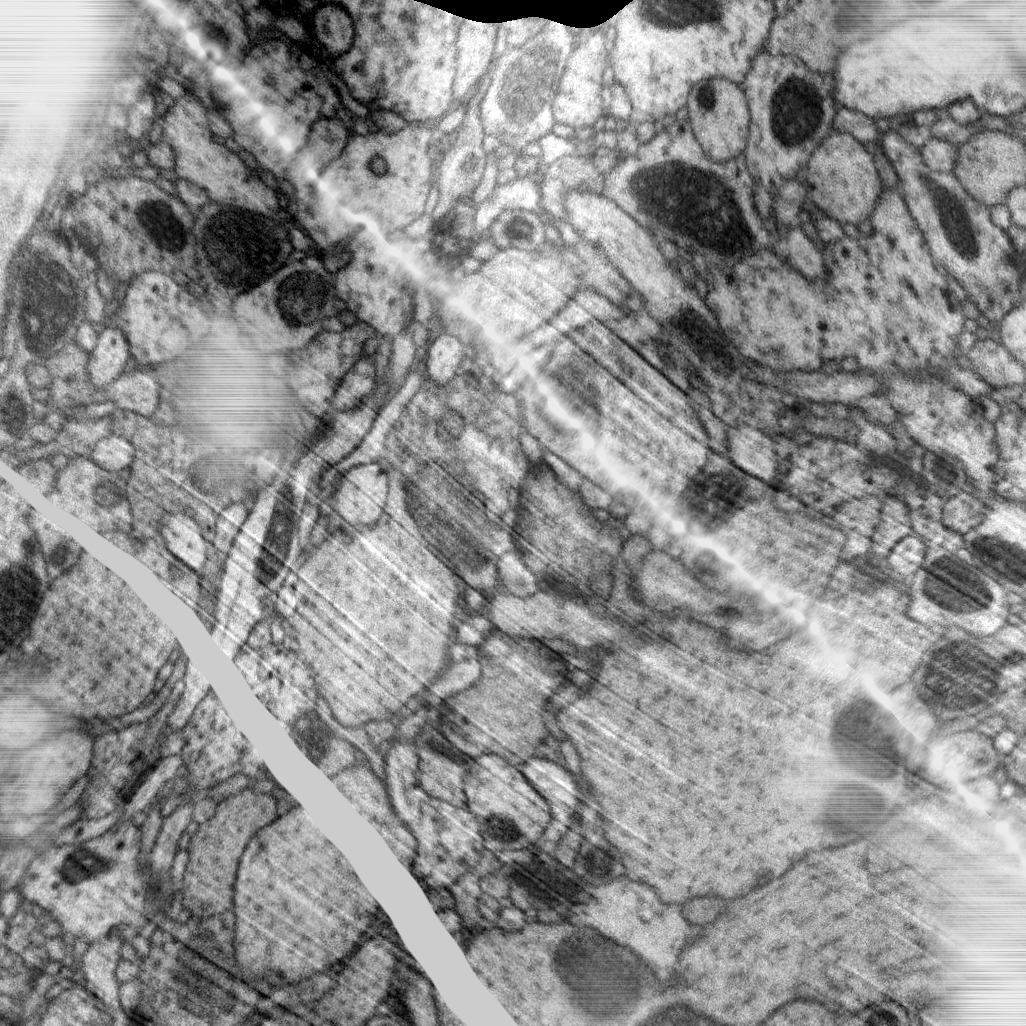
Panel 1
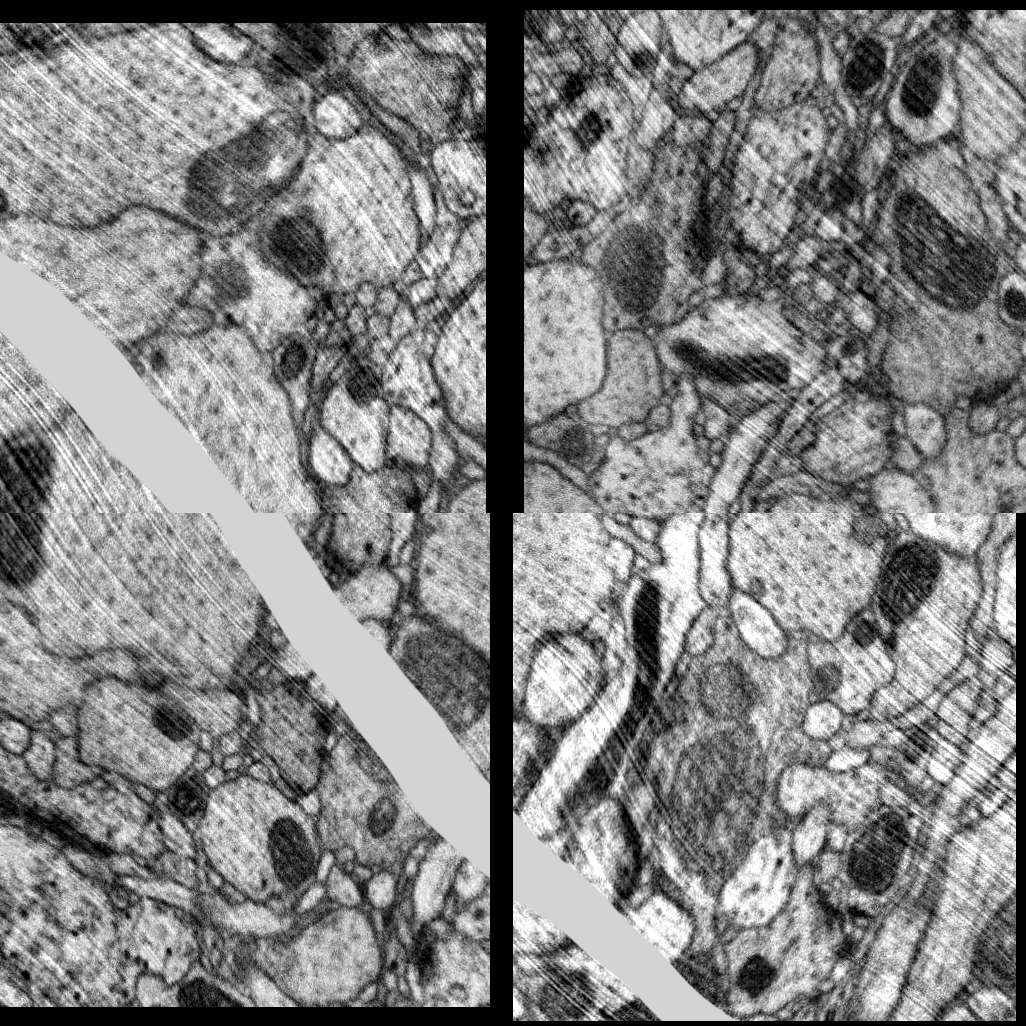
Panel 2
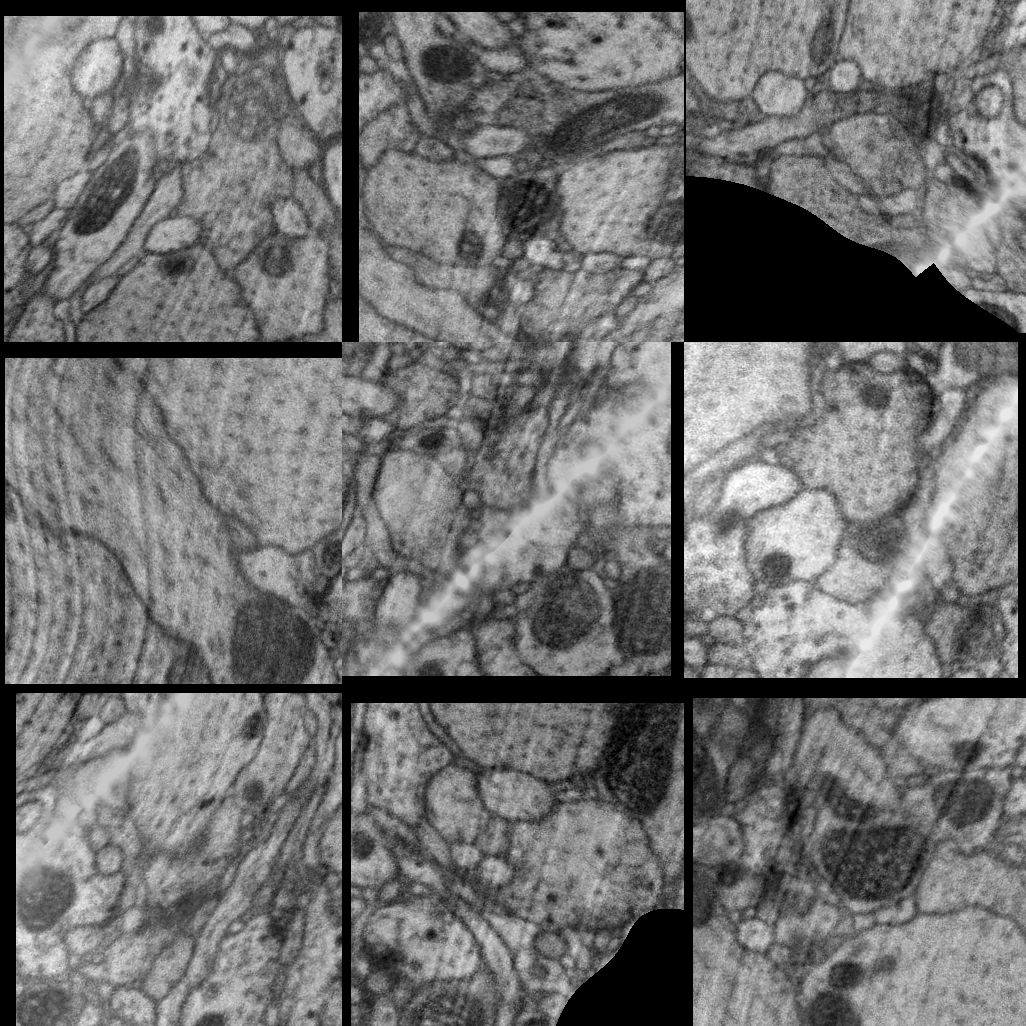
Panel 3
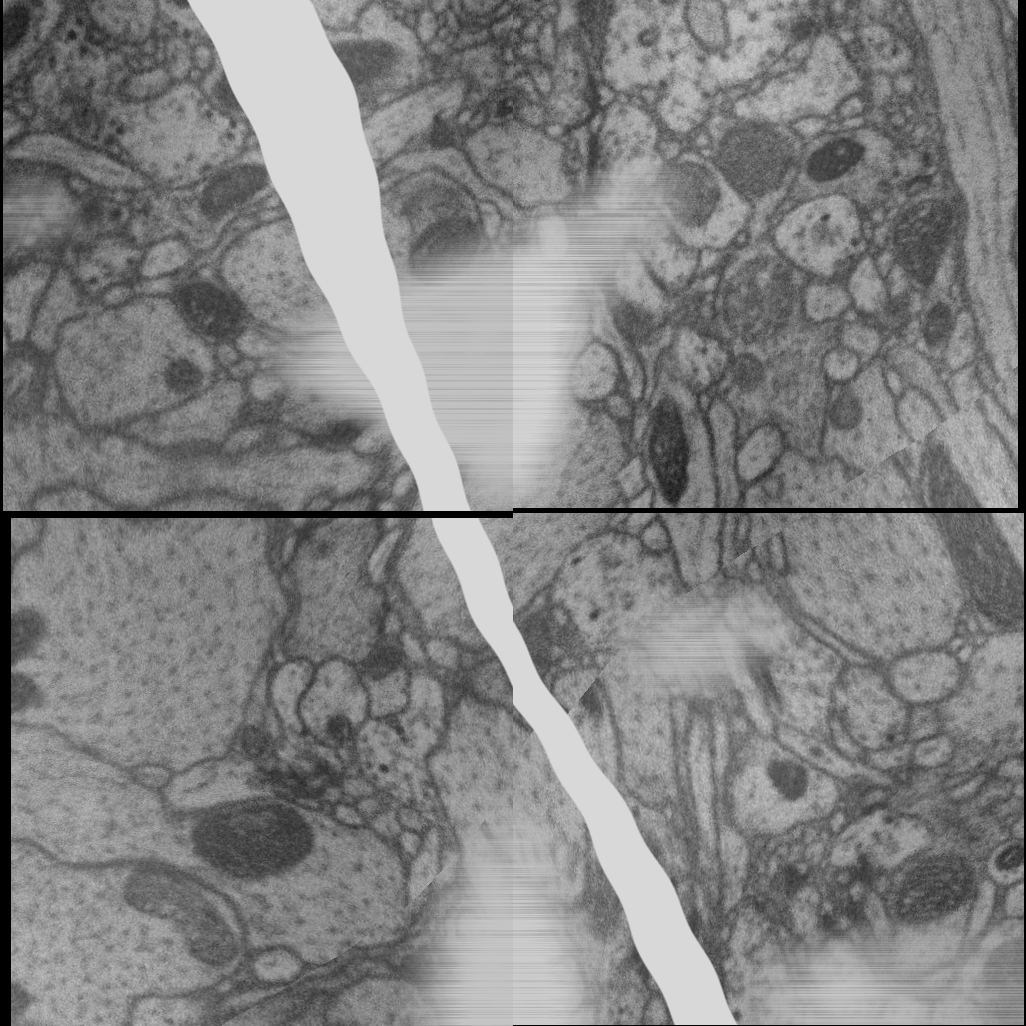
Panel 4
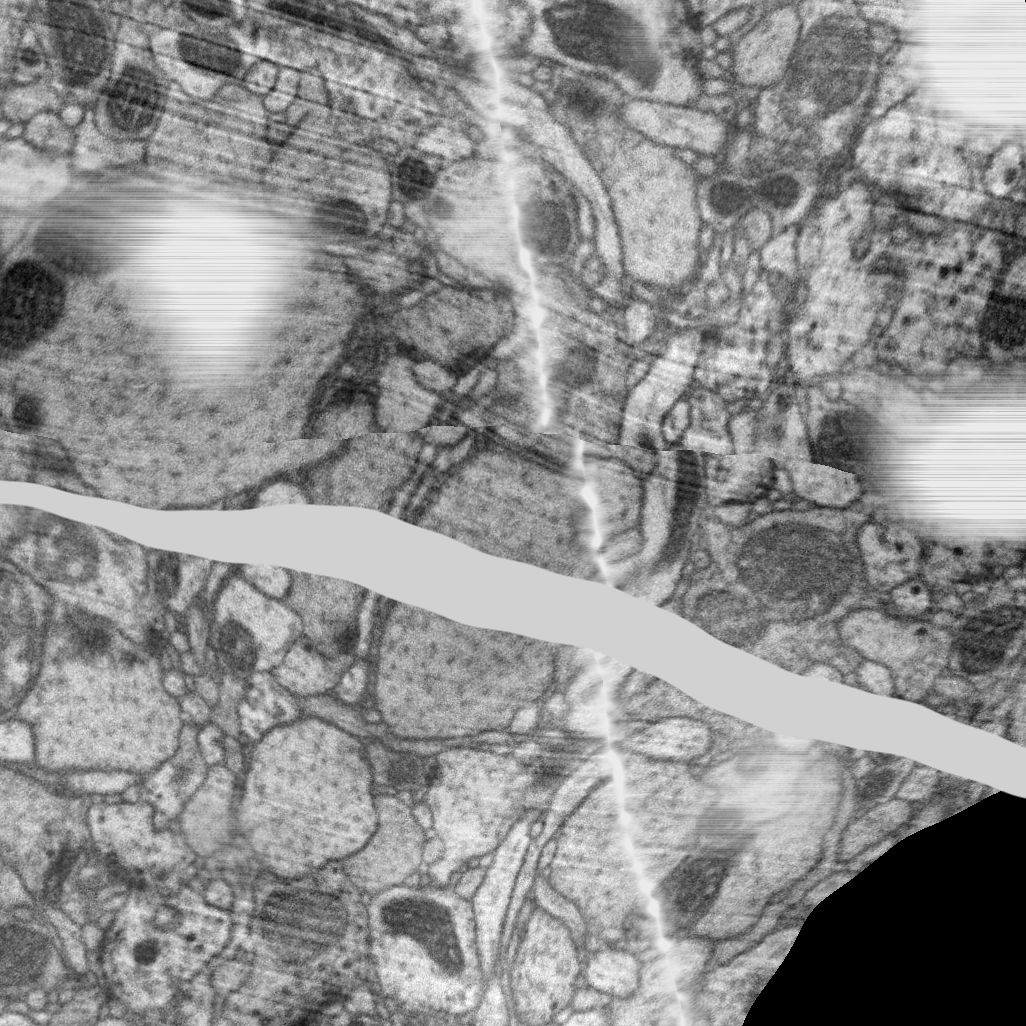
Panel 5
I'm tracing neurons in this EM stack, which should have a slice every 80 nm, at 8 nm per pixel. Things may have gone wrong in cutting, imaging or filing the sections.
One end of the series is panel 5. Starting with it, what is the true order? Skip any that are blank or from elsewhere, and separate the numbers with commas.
5, 2, 1, 4, 3

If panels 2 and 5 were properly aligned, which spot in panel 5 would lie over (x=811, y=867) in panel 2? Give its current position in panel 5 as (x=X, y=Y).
(x=931, y=587)

